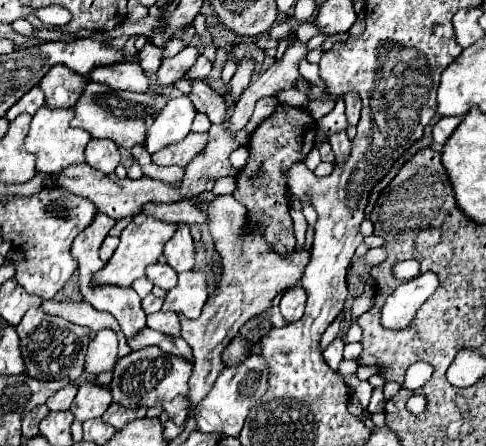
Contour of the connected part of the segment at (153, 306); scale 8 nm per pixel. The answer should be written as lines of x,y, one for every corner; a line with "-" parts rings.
153,293
148,294
143,298
143,310
145,314
153,314
153,312
159,312
164,302
164,298
156,297

